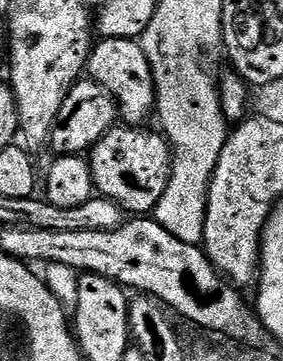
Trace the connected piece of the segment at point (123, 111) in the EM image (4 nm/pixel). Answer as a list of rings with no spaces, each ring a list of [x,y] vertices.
[[[101,39],[100,42],[90,50],[89,62],[87,64],[88,78],[92,79],[101,87],[101,90],[113,100],[116,114],[120,122],[125,125],[141,125],[145,118],[150,118],[155,107],[155,96],[153,93],[153,74],[149,68],[147,57],[143,53],[140,42],[136,39]]]

